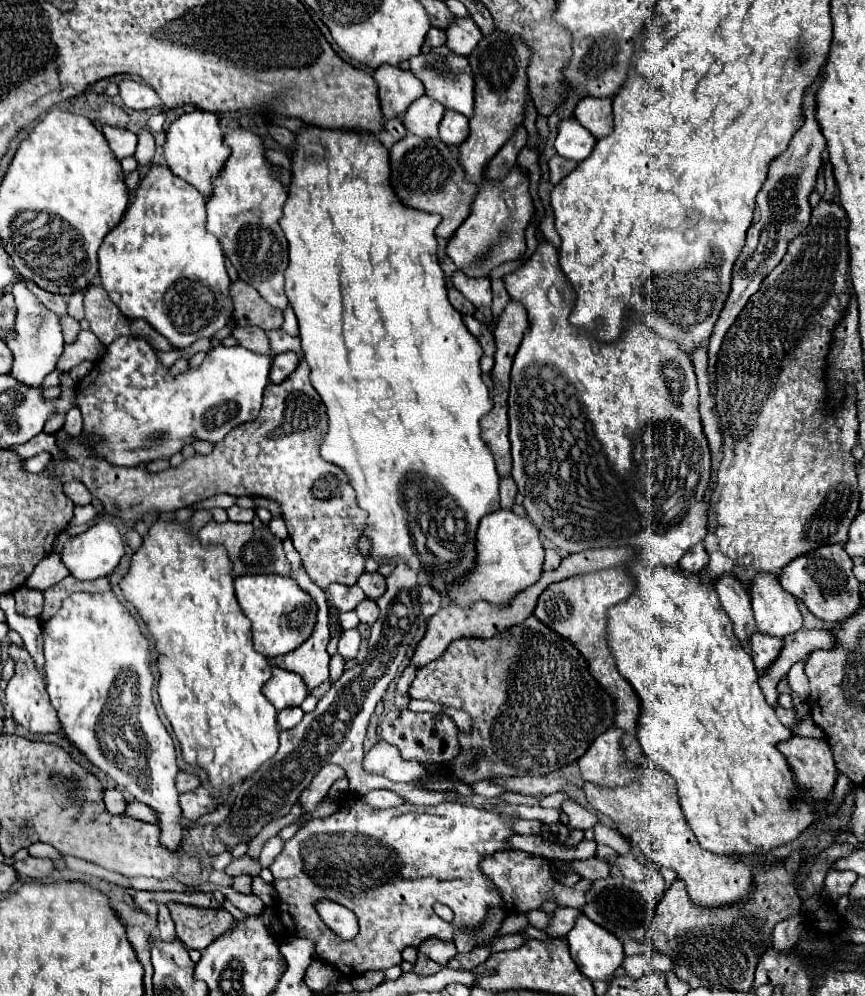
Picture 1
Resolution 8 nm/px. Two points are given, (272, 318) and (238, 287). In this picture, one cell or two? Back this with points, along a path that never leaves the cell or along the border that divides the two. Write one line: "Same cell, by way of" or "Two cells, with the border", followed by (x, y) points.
Same cell, by way of (252, 305)

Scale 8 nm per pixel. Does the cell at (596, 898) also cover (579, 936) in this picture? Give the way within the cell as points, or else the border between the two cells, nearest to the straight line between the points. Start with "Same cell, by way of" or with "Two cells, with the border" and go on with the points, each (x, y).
Two cells, with the border (582, 910), (589, 917), (589, 920), (612, 932), (622, 941)

